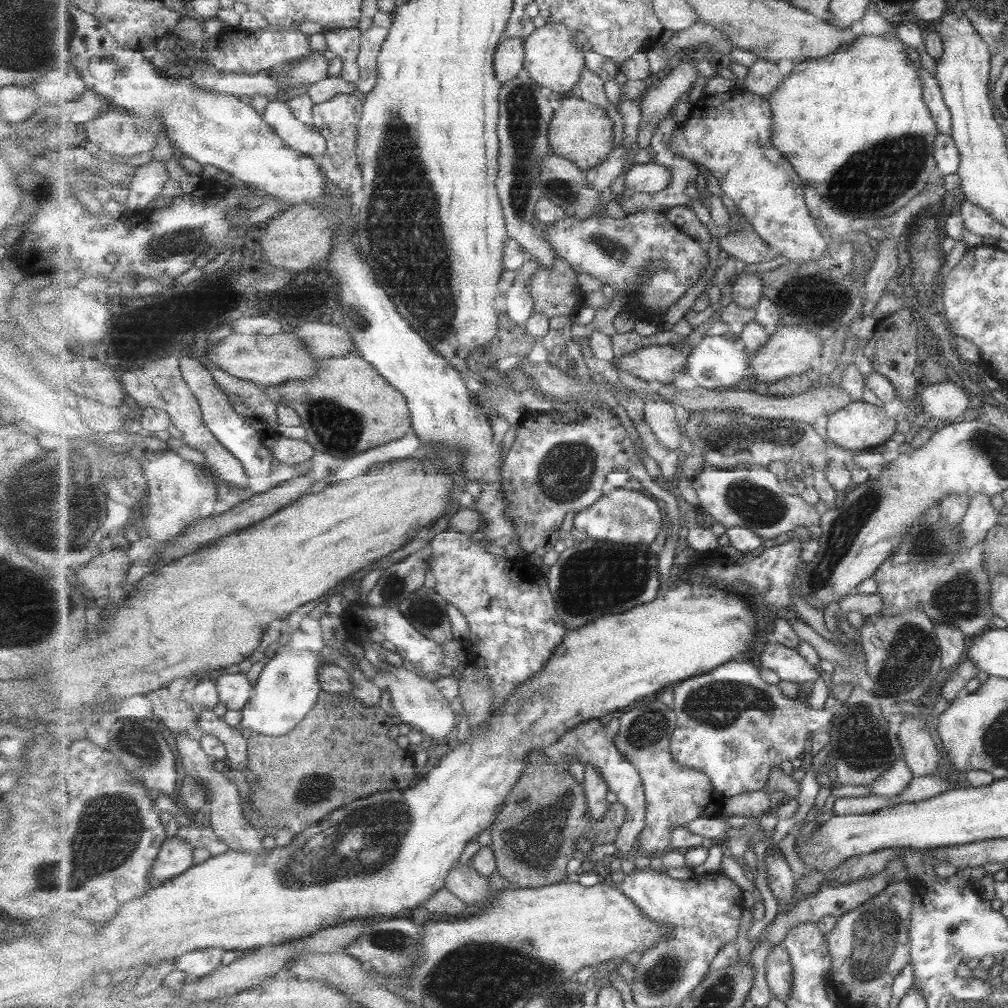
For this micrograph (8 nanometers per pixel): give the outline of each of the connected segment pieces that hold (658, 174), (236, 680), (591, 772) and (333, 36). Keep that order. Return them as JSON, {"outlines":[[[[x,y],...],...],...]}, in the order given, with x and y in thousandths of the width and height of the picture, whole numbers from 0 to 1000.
{"outlines":[[[[632,162],[620,172],[619,185],[621,188],[628,188],[639,191],[653,191],[663,187],[669,181],[669,169],[664,169],[654,162]]],[[[218,668],[218,672],[214,674],[214,680],[219,698],[222,698],[225,704],[240,705],[252,688],[249,675],[239,668]]],[[[581,760],[579,772],[579,784],[581,795],[585,802],[587,813],[590,816],[600,811],[605,797],[602,795],[603,780],[596,767],[589,760]]],[[[354,28],[323,30],[325,50],[340,60],[337,75],[352,82],[357,78],[355,54],[359,43],[359,32]]]]}

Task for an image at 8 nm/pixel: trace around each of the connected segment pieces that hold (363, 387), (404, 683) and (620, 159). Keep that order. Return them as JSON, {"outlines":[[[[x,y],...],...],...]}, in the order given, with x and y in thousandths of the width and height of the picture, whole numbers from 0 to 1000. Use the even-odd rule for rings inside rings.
{"outlines":[[[[348,350],[338,355],[316,357],[313,367],[314,372],[311,376],[287,379],[278,383],[263,383],[260,386],[270,398],[278,398],[296,411],[298,421],[304,427],[303,436],[312,442],[314,449],[322,448],[333,455],[346,454],[366,444],[374,444],[390,437],[396,437],[408,427],[409,418],[403,392],[388,383],[358,352]]],[[[398,662],[375,668],[382,672],[384,681],[381,685],[388,688],[395,711],[406,722],[414,723],[428,732],[441,732],[453,720],[456,709],[447,702],[447,694],[443,694],[434,679],[420,672],[417,667]]],[[[615,143],[603,153],[601,160],[580,171],[583,183],[594,190],[600,190],[610,181],[610,177],[618,173],[620,161],[626,157],[628,152],[620,150],[618,144]]]]}

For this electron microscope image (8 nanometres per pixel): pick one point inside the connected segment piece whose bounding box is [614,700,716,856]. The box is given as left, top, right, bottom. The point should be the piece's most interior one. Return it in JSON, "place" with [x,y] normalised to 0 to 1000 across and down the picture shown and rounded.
{"place":[671,788]}

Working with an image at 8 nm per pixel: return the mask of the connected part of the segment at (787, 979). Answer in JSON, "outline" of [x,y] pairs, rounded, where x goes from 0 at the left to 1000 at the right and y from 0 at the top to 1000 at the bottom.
{"outline":[[[781,938],[767,939],[760,951],[760,972],[765,989],[779,993],[786,988],[788,966]]]}

